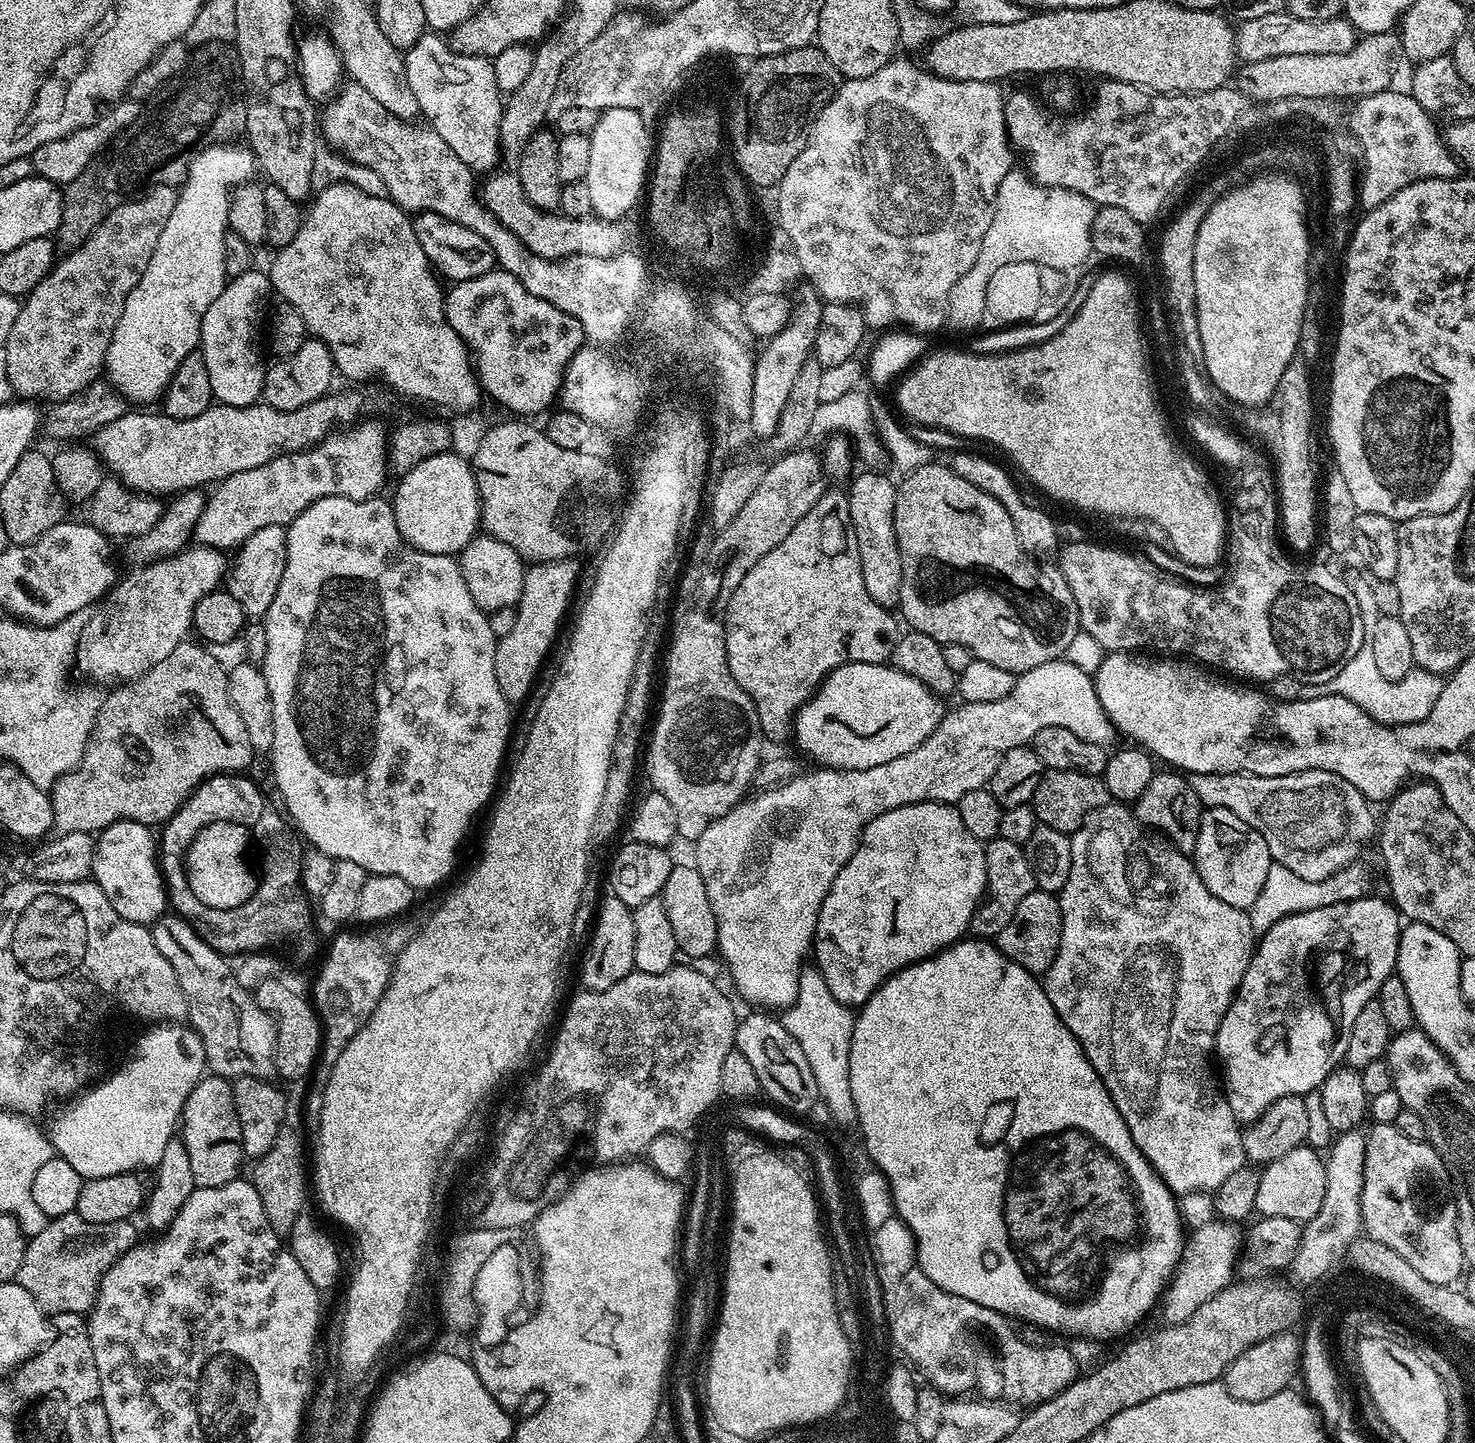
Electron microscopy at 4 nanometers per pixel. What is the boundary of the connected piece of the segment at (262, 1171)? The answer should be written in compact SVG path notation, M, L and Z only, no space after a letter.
M290 1126L282 1128L278 1134L278 1138L275 1139L275 1146L272 1147L266 1155L257 1159L257 1164L254 1170L254 1177L252 1177L253 1183L259 1190L260 1197L263 1200L263 1206L266 1210L267 1220L270 1222L272 1229L281 1237L291 1235L300 1217L305 1213L306 1200L308 1198L308 1184L310 1188L310 1176L306 1174L306 1158L304 1156L304 1142L301 1136L294 1130L290 1129Z

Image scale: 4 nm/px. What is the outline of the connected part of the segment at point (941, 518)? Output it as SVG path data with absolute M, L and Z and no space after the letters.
M939 462L924 464L918 470L907 473L903 479L904 481L899 481L896 494L894 530L902 558L902 586L900 587L898 612L901 617L904 615L908 619L907 627L922 634L930 634L930 638L934 638L939 644L962 646L975 659L990 662L990 666L998 666L998 670L1006 670L1013 674L1029 672L1034 670L1034 666L1042 666L1051 660L1061 659L1067 653L1070 642L1074 642L1074 634L1081 631L1080 615L1076 609L1074 594L1070 594L1063 576L1059 574L1047 576L1038 565L1031 564L1031 562L1036 562L1029 559L1024 547L1018 542L1018 534L1014 530L1014 522L1010 518L1006 506L1002 506L1002 502L998 502L998 498L986 494L986 490L978 490L978 486L970 486L970 482L966 482L966 478L958 478L958 474L954 474L951 467L944 465L943 468Z

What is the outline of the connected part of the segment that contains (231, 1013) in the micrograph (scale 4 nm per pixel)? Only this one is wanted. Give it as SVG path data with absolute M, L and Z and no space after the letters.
M168 914L157 920L155 924L151 925L150 931L158 950L174 966L180 985L188 995L191 1007L194 1009L190 1016L190 1024L204 1040L207 1067L215 1075L225 1078L238 1076L275 1077L277 1075L276 1021L267 1007L261 1004L249 989L247 992L240 985L239 978L232 973L231 966L224 961L227 959L212 949L187 919L176 914Z

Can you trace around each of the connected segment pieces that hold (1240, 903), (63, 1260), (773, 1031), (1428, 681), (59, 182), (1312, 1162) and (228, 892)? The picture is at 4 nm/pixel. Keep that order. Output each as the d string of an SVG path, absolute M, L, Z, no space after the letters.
M1204 808L1201 811L1194 863L1196 873L1214 898L1241 910L1252 909L1258 894L1262 894L1266 874L1270 874L1273 862L1264 839L1253 828L1245 828L1242 818L1225 808Z
M75 1214L49 1219L46 1230L29 1239L16 1280L40 1303L45 1313L91 1313L100 1290L100 1277L137 1243L134 1225L132 1220L91 1224Z
M752 1010L748 1017L741 1019L736 1026L735 1051L746 1054L754 1074L758 1074L760 1091L769 1096L773 1105L789 1113L808 1112L817 1107L818 1097L814 1086L814 1073L810 1071L810 1062L802 1054L802 1046L794 1042L790 1030L786 1030L783 1019L774 1017L764 1010Z
M1365 646L1338 670L1338 674L1332 679L1330 688L1333 693L1350 702L1354 706L1361 708L1364 715L1385 726L1395 726L1398 724L1416 724L1420 720L1425 720L1434 710L1434 702L1438 702L1438 694L1442 694L1445 681L1435 673L1410 670L1400 680L1387 680L1382 678L1382 674L1374 666L1372 651Z
M121 99L119 102L113 103L109 107L112 109L109 112L102 113L93 124L88 124L85 128L76 128L73 132L66 133L67 131L65 131L55 138L45 139L44 145L38 151L32 153L30 157L35 175L51 180L57 186L66 186L78 174L87 172L93 167L92 159L108 143L111 145L121 135L119 132L123 128L129 127L128 129L131 129L141 119L140 107L142 107L141 101Z
M1308 1146L1291 1148L1289 1152L1281 1152L1276 1161L1267 1165L1259 1173L1260 1181L1258 1182L1255 1211L1261 1217L1277 1216L1278 1218L1299 1220L1301 1222L1314 1219L1315 1215L1318 1214L1319 1207L1322 1206L1324 1192L1324 1164L1321 1157L1318 1158L1315 1155L1319 1156Z
M220 820L194 838L186 857L186 879L201 902L210 907L237 908L255 894L258 876L248 865L248 832L249 825Z

